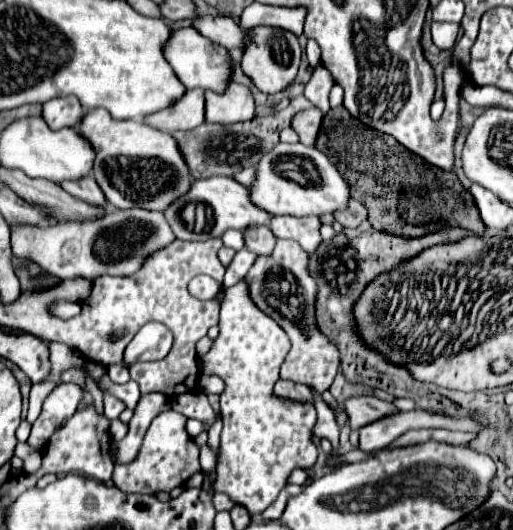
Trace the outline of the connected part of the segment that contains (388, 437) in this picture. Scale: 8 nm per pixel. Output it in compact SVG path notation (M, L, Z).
M399 411L395 415L389 415L385 419L379 419L375 423L369 423L367 427L359 429L359 449L369 453L375 449L389 447L399 435L403 435L409 429L421 429L421 427L439 427L439 429L459 429L459 431L477 431L481 425L473 419L451 419L439 413L427 413L427 411Z

